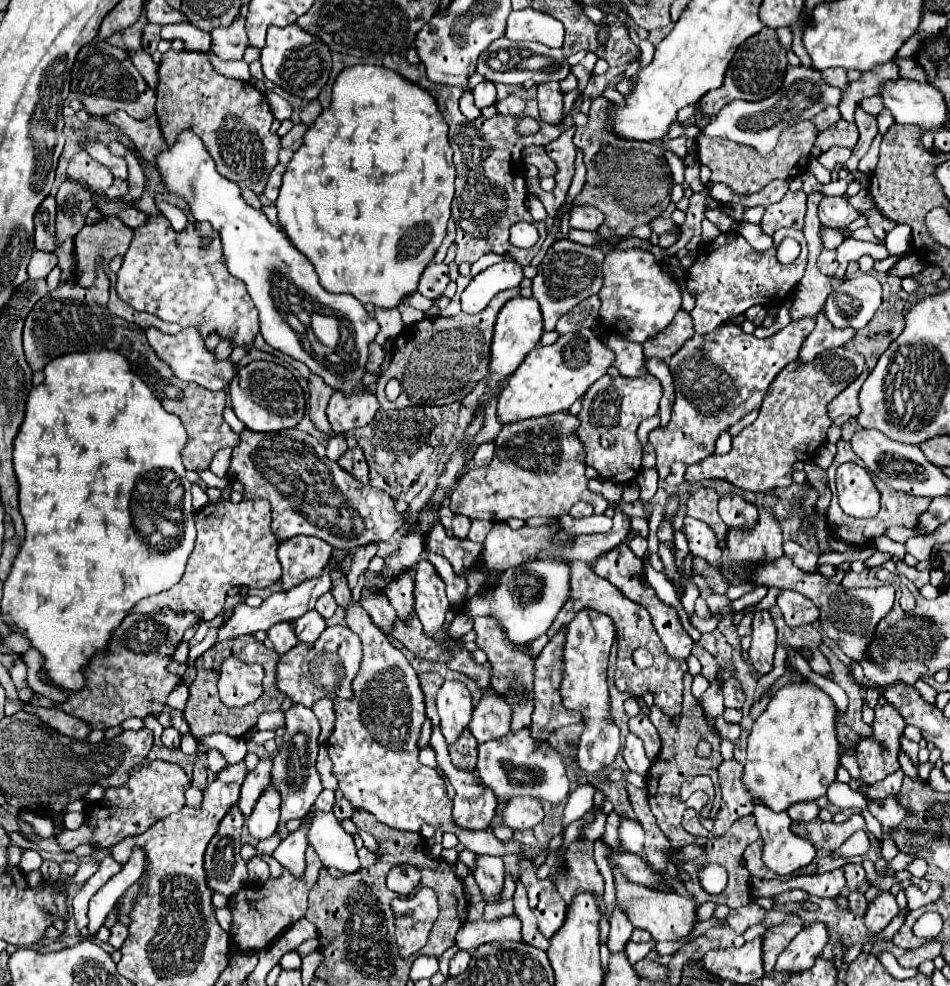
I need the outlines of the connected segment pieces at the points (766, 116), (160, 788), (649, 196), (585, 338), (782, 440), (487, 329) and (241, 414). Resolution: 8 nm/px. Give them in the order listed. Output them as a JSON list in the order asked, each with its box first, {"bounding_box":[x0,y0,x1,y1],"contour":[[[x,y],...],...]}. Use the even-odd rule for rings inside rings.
[{"bounding_box":[702,65,840,155],"contour":[[[790,65],[780,91],[776,91],[768,99],[754,101],[754,103],[742,101],[742,99],[730,101],[730,105],[726,105],[726,109],[722,109],[716,115],[716,119],[712,119],[712,123],[702,133],[710,135],[710,137],[716,135],[716,137],[724,137],[730,141],[750,145],[750,147],[758,149],[758,153],[766,155],[774,149],[782,129],[796,125],[798,121],[812,119],[814,115],[818,115],[828,105],[838,107],[838,101],[840,101],[840,89],[826,85],[826,81],[822,81],[820,71]]]},{"bounding_box":[56,761,190,851],"contour":[[[152,761],[144,765],[140,771],[136,771],[124,787],[106,789],[106,795],[100,801],[90,803],[92,811],[88,811],[90,815],[86,823],[76,831],[62,831],[62,835],[58,835],[56,841],[62,851],[72,851],[74,847],[88,843],[90,839],[98,847],[112,847],[126,837],[144,833],[150,825],[154,825],[152,821],[178,813],[180,801],[184,801],[184,793],[188,787],[190,787],[190,779],[186,777],[182,767],[166,761]]]},{"bounding_box":[574,97,674,237],"contour":[[[604,97],[594,99],[588,113],[588,125],[576,129],[574,145],[584,153],[588,175],[582,193],[574,199],[574,205],[592,205],[606,215],[602,227],[598,229],[602,237],[626,237],[634,227],[646,225],[650,219],[662,215],[662,211],[670,205],[674,179],[658,143],[638,143],[624,141],[616,135],[602,135],[606,123],[604,109],[608,105],[610,101]]]},{"bounding_box":[498,329,614,425],"contour":[[[590,329],[560,335],[560,339],[548,347],[534,347],[498,395],[498,421],[508,425],[522,419],[568,411],[570,405],[580,399],[596,379],[606,375],[606,369],[612,367],[612,363],[614,353],[604,347]]]},{"bounding_box":[684,347,864,491],"contour":[[[844,347],[830,349],[818,355],[808,365],[788,365],[768,387],[758,419],[744,427],[734,439],[726,455],[710,455],[706,461],[690,465],[684,475],[686,481],[726,479],[736,487],[748,491],[770,491],[788,487],[792,483],[792,465],[796,461],[814,459],[816,449],[826,441],[826,431],[832,425],[828,417],[828,403],[842,393],[864,371],[864,357]]]},{"bounding_box":[376,289,520,409],"contour":[[[506,289],[498,293],[484,311],[476,315],[458,313],[454,317],[428,317],[416,325],[408,325],[394,339],[392,361],[386,373],[376,383],[376,397],[382,409],[404,409],[412,405],[450,405],[464,399],[478,381],[488,375],[490,341],[494,321],[502,305],[520,295],[520,289]],[[390,379],[400,381],[400,397],[388,401],[384,387]]]},{"bounding_box":[230,361,304,431],"contour":[[[252,361],[242,367],[230,383],[232,409],[250,431],[282,431],[296,427],[304,415],[304,393],[294,375],[270,361]]]}]

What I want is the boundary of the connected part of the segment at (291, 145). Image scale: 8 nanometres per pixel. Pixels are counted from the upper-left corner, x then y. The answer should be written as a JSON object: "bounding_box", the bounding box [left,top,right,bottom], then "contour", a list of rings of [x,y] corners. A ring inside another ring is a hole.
{"bounding_box":[282,123,306,151],"contour":[[[298,123],[292,127],[292,131],[288,135],[282,137],[282,147],[288,147],[292,151],[296,151],[300,145],[302,145],[302,139],[304,139],[304,133],[306,133],[306,125],[304,123]]]}

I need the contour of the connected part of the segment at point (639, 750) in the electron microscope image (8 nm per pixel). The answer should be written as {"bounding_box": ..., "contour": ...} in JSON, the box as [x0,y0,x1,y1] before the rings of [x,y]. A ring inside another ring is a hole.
{"bounding_box":[624,733,652,775],"contour":[[[628,733],[628,737],[626,737],[624,761],[628,763],[628,769],[630,771],[636,771],[640,775],[648,775],[648,769],[650,769],[652,763],[646,759],[642,739],[638,735],[634,735],[634,733]]]}

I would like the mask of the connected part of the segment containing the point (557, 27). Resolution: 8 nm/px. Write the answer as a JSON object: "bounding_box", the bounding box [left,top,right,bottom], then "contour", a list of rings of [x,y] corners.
{"bounding_box":[506,7,564,47],"contour":[[[528,7],[524,11],[510,13],[506,37],[510,41],[538,41],[546,47],[562,47],[564,27],[558,19]]]}

